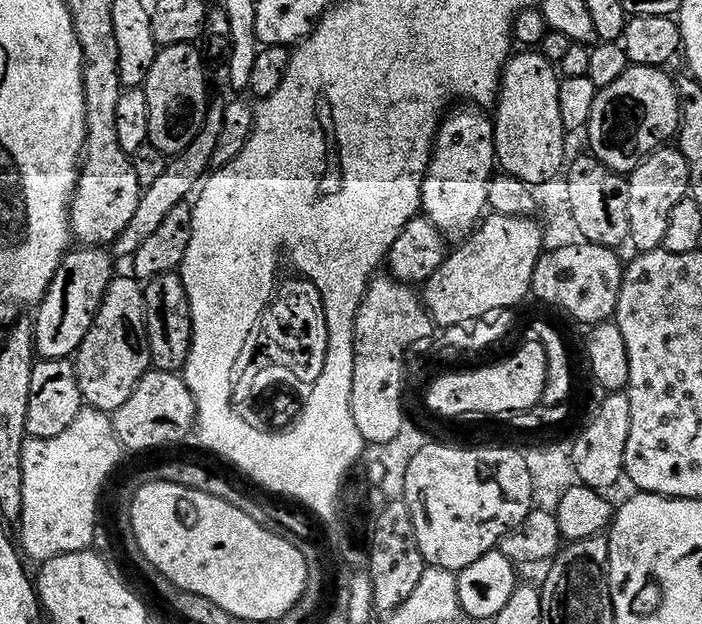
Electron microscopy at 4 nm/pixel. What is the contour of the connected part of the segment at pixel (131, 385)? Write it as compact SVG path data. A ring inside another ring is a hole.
M113 277L92 318L92 329L75 349L74 372L85 384L87 405L95 411L114 414L128 404L144 373L149 371L150 356L145 351L144 293L143 285L135 277Z

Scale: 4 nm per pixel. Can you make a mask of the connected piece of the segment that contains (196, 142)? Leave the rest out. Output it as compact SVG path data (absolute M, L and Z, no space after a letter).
M216 109L207 115L200 133L197 133L189 145L179 153L175 160L166 170L166 174L158 177L145 193L141 195L138 212L134 214L130 225L123 231L118 239L114 240L110 251L113 259L131 261L135 259L138 250L141 249L142 243L146 239L159 235L164 222L168 216L177 208L178 204L189 194L195 191L199 180L207 173L211 167L214 150L220 141L221 130L224 128L224 112L223 109Z

